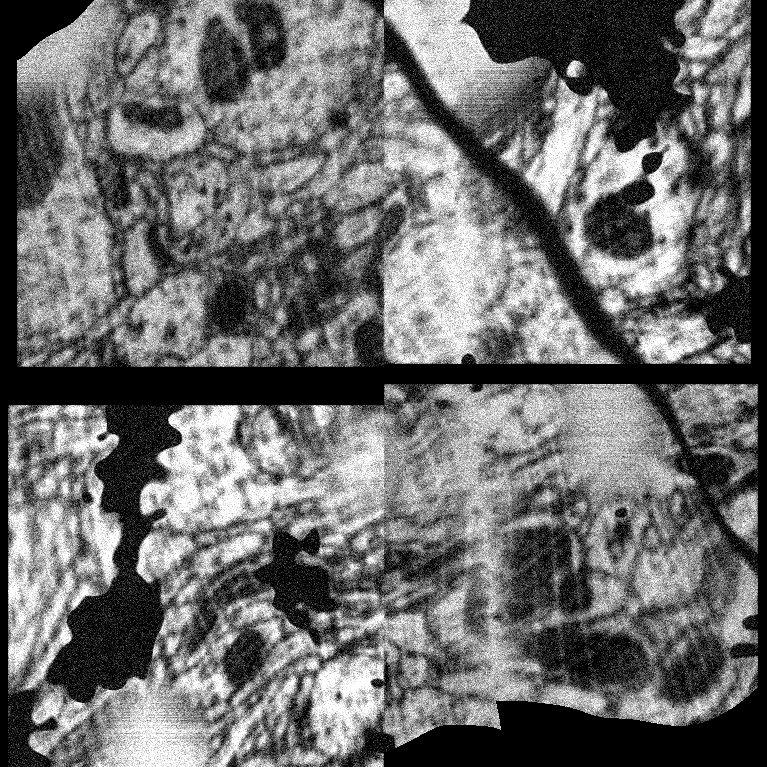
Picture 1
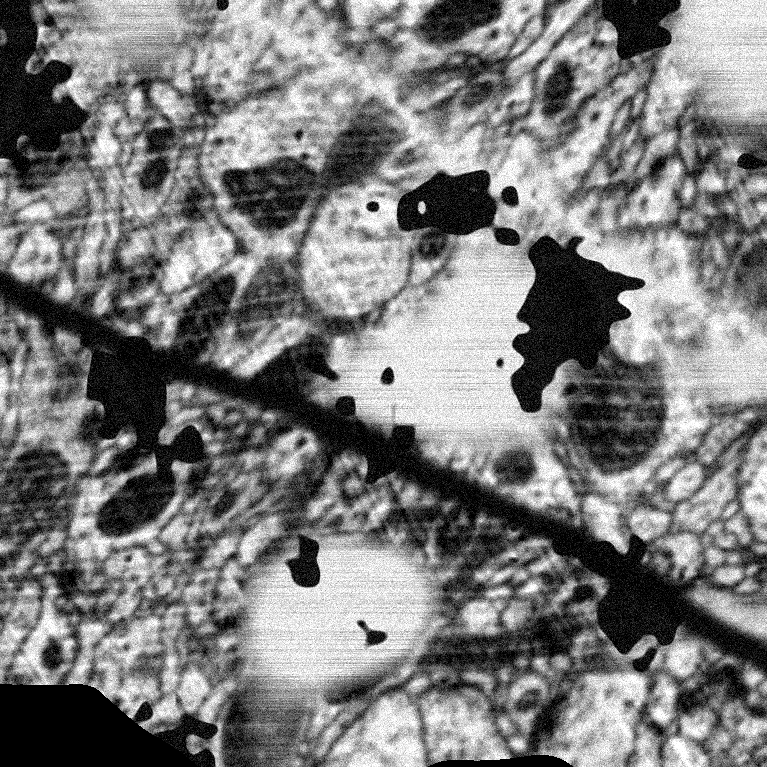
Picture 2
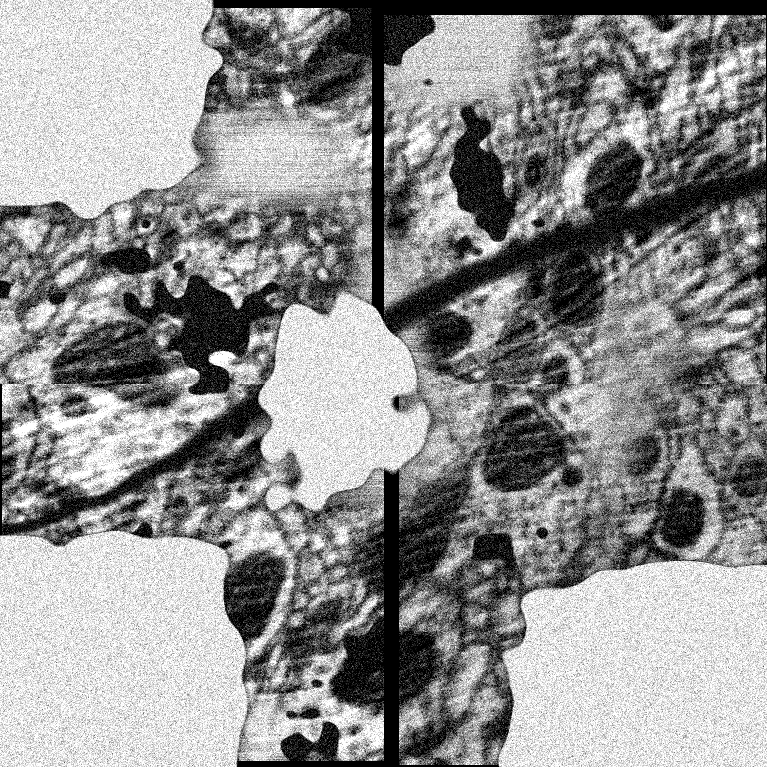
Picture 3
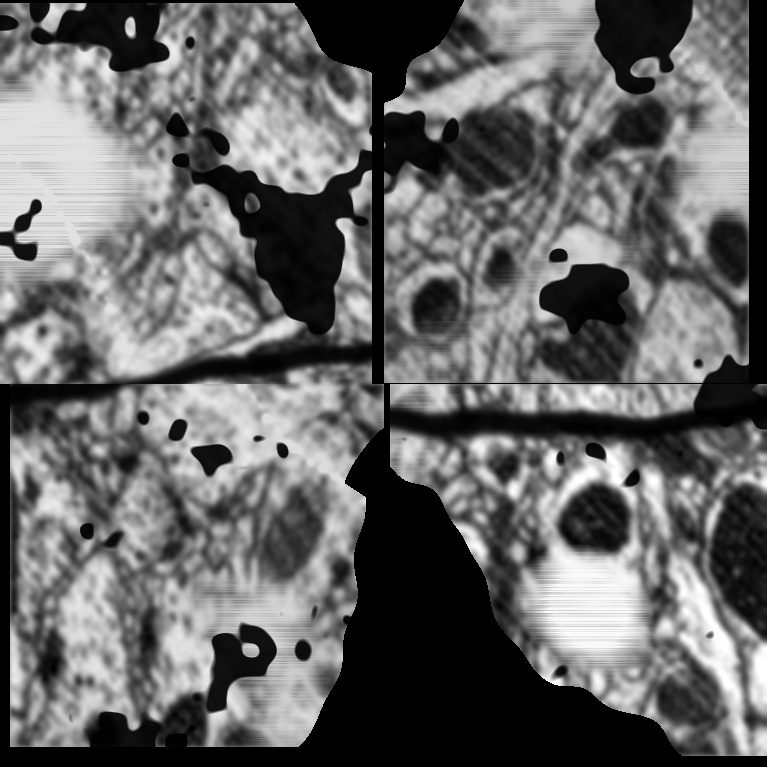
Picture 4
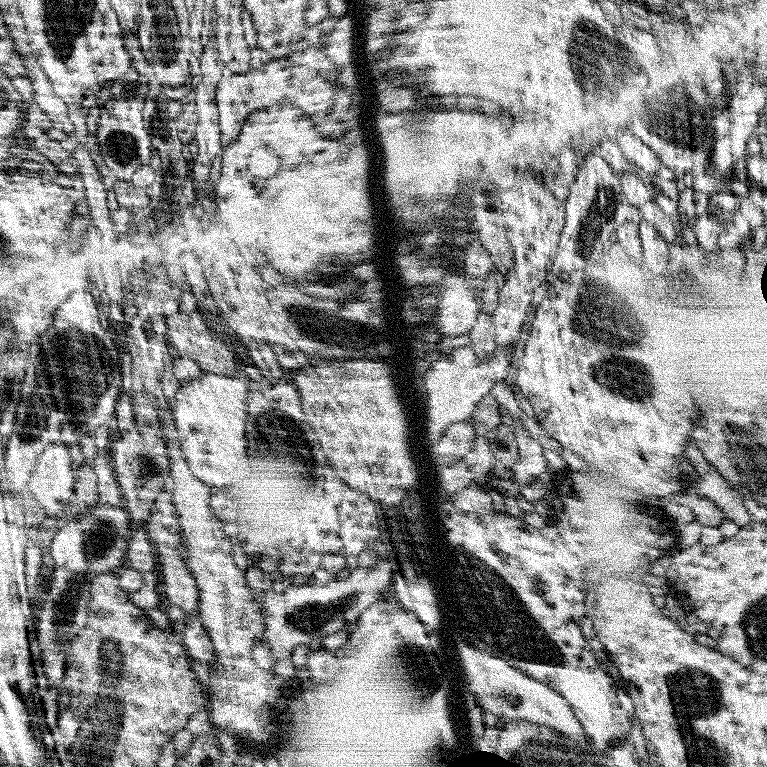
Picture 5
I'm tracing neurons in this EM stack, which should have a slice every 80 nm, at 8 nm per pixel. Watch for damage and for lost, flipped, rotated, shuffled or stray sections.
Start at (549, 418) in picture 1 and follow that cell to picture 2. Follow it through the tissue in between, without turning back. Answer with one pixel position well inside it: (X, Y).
(205, 247)

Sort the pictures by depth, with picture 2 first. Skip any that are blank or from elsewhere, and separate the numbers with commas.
2, 3, 4, 5, 1

